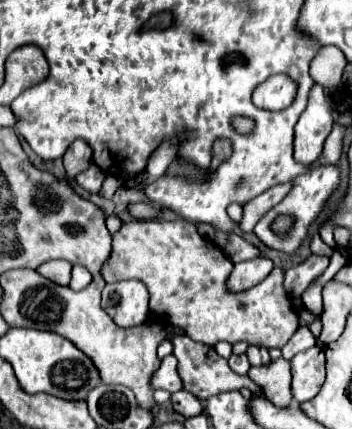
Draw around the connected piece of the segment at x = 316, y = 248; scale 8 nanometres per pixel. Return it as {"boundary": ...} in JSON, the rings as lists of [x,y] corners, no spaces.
{"boundary":[[[314,234],[314,236],[310,238],[310,250],[312,250],[314,254],[326,254],[326,256],[332,254],[332,248],[328,248],[328,244],[324,244],[318,234]]]}

